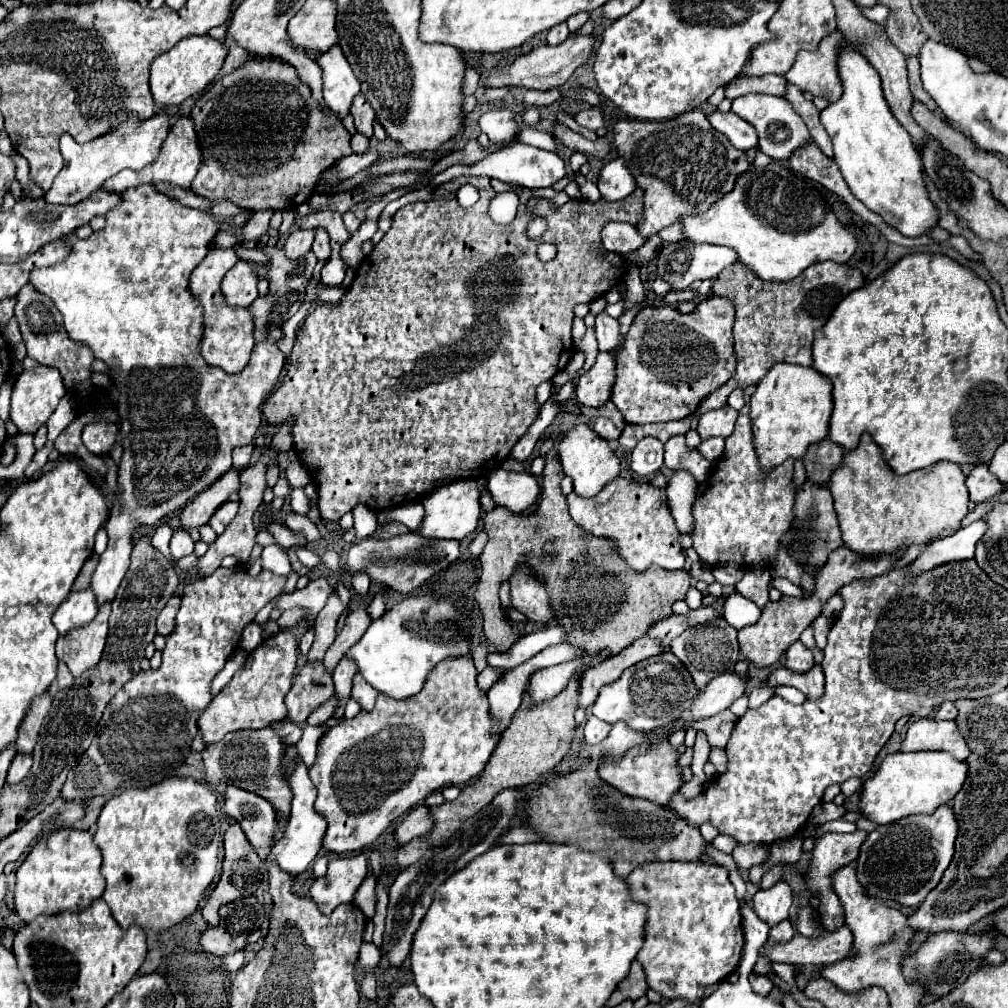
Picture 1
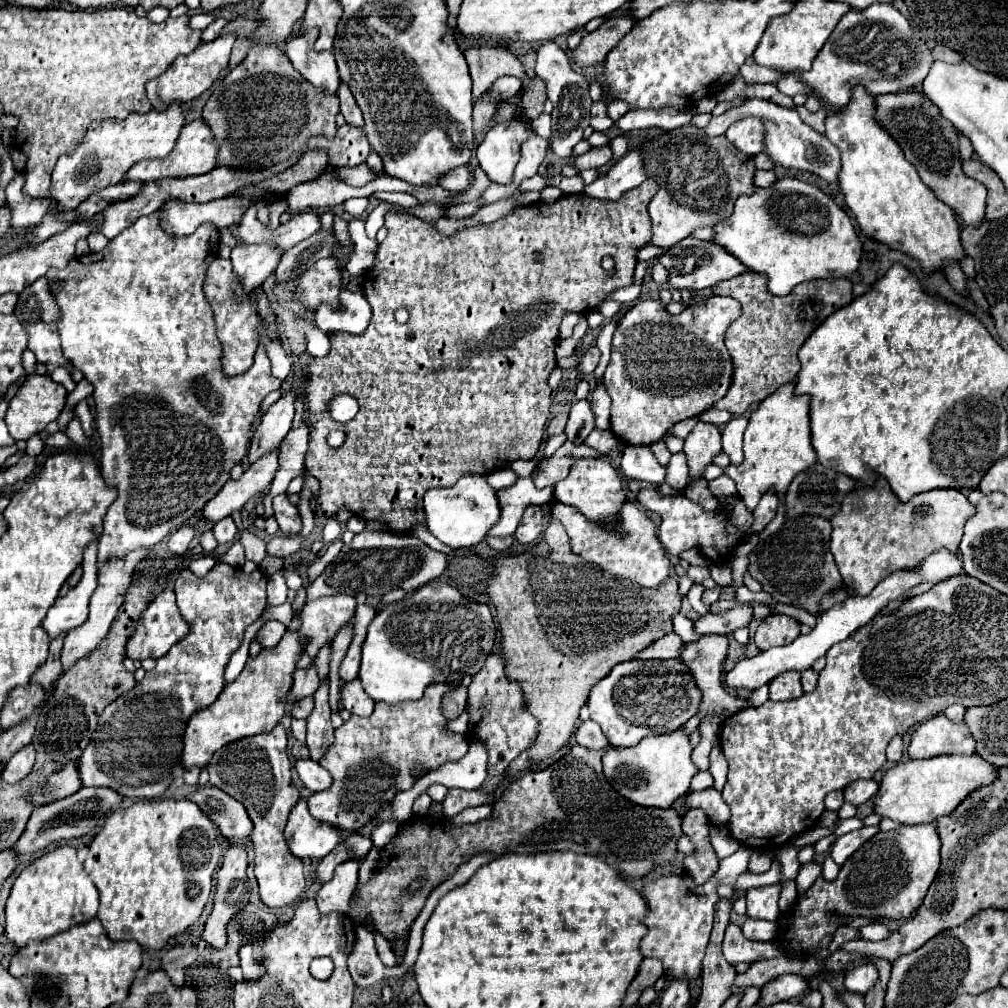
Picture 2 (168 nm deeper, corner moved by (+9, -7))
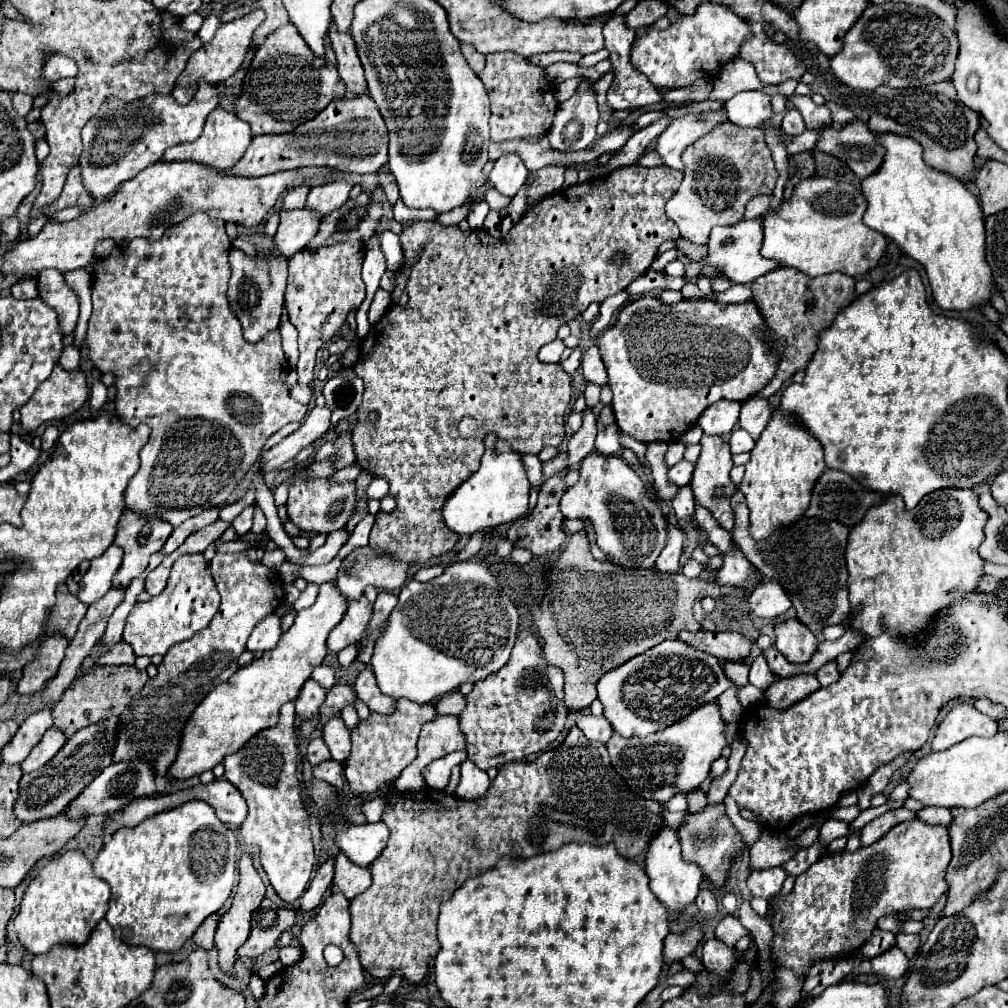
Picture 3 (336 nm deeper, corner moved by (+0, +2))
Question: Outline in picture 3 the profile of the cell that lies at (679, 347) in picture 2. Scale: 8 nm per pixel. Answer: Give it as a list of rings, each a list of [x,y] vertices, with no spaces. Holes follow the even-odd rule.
[[[646,295],[624,305],[614,325],[600,333],[596,341],[608,369],[608,383],[614,391],[612,409],[620,431],[642,443],[674,443],[712,403],[720,399],[746,401],[750,395],[758,393],[774,377],[778,365],[776,349],[752,333],[754,329],[762,329],[762,325],[764,319],[752,301],[714,303],[682,299],[676,305],[666,305]]]

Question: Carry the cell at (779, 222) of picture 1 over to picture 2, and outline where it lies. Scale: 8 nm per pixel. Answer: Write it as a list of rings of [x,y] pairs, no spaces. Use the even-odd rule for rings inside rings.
[[[779,178],[771,188],[741,196],[729,218],[715,226],[713,242],[729,250],[751,272],[769,276],[769,290],[787,296],[797,284],[819,278],[845,278],[859,268],[863,244],[847,212],[835,200],[797,178]]]

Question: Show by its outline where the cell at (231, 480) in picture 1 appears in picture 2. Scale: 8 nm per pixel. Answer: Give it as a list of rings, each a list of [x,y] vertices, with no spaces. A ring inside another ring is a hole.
[[[281,444],[253,462],[239,480],[229,480],[221,492],[209,500],[209,506],[203,510],[203,518],[207,522],[219,522],[233,512],[241,512],[249,498],[267,490],[275,478],[275,472],[279,470],[279,448]]]

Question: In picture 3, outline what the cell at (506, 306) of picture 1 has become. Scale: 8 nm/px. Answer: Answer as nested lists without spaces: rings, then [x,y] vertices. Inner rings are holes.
[[[630,165],[630,167],[622,167],[612,171],[612,175],[606,177],[598,177],[592,179],[588,183],[582,185],[574,185],[568,187],[566,191],[554,193],[552,197],[544,197],[542,201],[538,201],[538,205],[534,205],[528,213],[524,213],[524,217],[508,231],[508,237],[492,237],[488,231],[484,229],[472,229],[468,235],[462,233],[462,229],[458,225],[440,225],[436,219],[434,221],[414,221],[414,223],[404,223],[404,229],[400,233],[400,245],[404,251],[404,263],[410,263],[410,277],[406,283],[406,293],[410,297],[408,307],[400,307],[400,305],[392,305],[388,309],[388,313],[370,327],[368,335],[362,339],[362,347],[360,347],[360,357],[358,361],[350,367],[366,385],[364,391],[364,401],[358,407],[358,411],[348,417],[342,419],[336,425],[336,431],[352,431],[352,447],[354,447],[354,455],[356,455],[356,465],[360,465],[362,471],[368,471],[374,477],[384,477],[390,483],[390,491],[388,495],[392,495],[396,499],[396,509],[392,513],[384,513],[378,511],[376,513],[376,523],[370,531],[370,545],[378,547],[378,551],[382,553],[390,553],[400,561],[408,561],[408,563],[418,563],[424,565],[428,559],[440,557],[444,553],[448,553],[450,549],[454,549],[458,535],[454,531],[450,531],[446,527],[446,523],[442,521],[442,503],[444,499],[462,483],[466,481],[472,473],[476,473],[480,469],[480,461],[482,461],[482,453],[484,453],[484,445],[482,439],[486,437],[486,433],[496,433],[498,439],[506,441],[510,447],[514,447],[514,451],[518,453],[532,453],[538,455],[542,447],[558,447],[564,439],[564,411],[570,403],[570,375],[558,365],[558,363],[542,363],[538,359],[538,351],[542,345],[550,343],[556,339],[556,331],[560,325],[576,319],[590,303],[602,303],[606,297],[616,295],[620,291],[624,291],[634,279],[638,279],[640,275],[646,273],[646,269],[650,267],[652,259],[656,257],[656,249],[668,241],[668,239],[678,239],[678,227],[674,225],[672,219],[666,217],[664,213],[664,205],[670,199],[672,193],[676,193],[678,185],[682,181],[682,173],[676,169],[670,169],[668,165],[658,165],[658,167],[640,167],[640,165]],[[624,251],[628,255],[628,261],[622,267],[614,267],[612,265],[612,255]],[[368,411],[376,411],[378,413],[378,425],[370,425],[366,421]],[[464,415],[472,415],[478,421],[478,431],[474,437],[470,439],[462,439],[458,433],[458,421]]]

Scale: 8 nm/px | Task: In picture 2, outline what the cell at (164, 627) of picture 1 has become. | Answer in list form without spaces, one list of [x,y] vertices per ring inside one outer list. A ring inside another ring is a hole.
[[[165,588],[157,594],[157,598],[141,612],[141,618],[137,620],[137,628],[133,636],[129,638],[125,646],[125,654],[131,660],[145,660],[145,658],[161,658],[163,654],[169,652],[169,648],[183,640],[189,634],[189,622],[181,616],[177,604],[175,604],[175,592]]]

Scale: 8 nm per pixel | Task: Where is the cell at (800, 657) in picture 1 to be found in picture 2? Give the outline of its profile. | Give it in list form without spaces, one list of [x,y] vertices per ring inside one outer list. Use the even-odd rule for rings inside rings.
[[[797,672],[781,674],[769,684],[769,700],[773,700],[773,702],[795,700],[799,696],[803,696],[803,688],[801,688],[801,680],[799,680]]]

